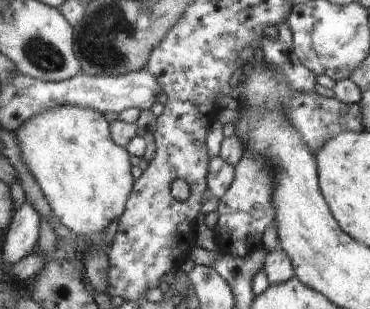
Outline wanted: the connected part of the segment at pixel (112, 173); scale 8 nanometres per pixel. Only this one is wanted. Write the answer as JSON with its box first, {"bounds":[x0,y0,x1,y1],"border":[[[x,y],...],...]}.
{"bounds":[16,105,135,238],"border":[[[62,105],[31,118],[16,134],[24,160],[49,201],[52,212],[78,238],[104,234],[116,218],[124,216],[135,180],[130,174],[130,156],[126,147],[114,140],[111,122],[108,122],[106,114],[78,105]]]}

